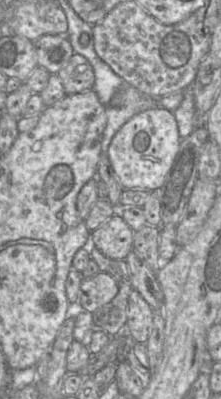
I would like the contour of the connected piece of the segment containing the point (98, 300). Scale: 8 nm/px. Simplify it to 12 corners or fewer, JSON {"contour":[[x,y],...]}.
{"contour":[[100,272],[83,279],[79,306],[94,313],[112,301],[118,284]]}

